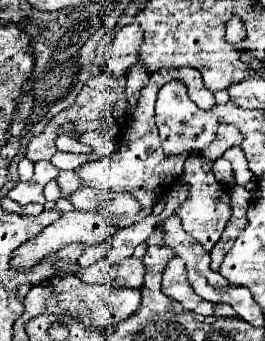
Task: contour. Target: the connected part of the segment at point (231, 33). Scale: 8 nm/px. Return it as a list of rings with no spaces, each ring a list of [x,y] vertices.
[[[231,16],[227,22],[225,40],[233,44],[233,48],[241,48],[241,44],[245,44],[245,22],[239,16]]]

